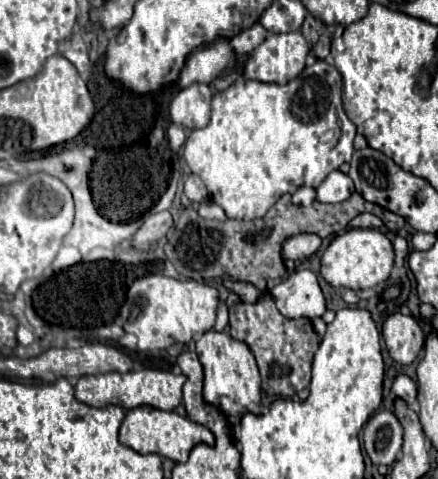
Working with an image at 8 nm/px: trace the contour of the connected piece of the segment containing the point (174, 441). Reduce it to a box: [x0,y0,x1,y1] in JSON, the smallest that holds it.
[120,407,214,463]

